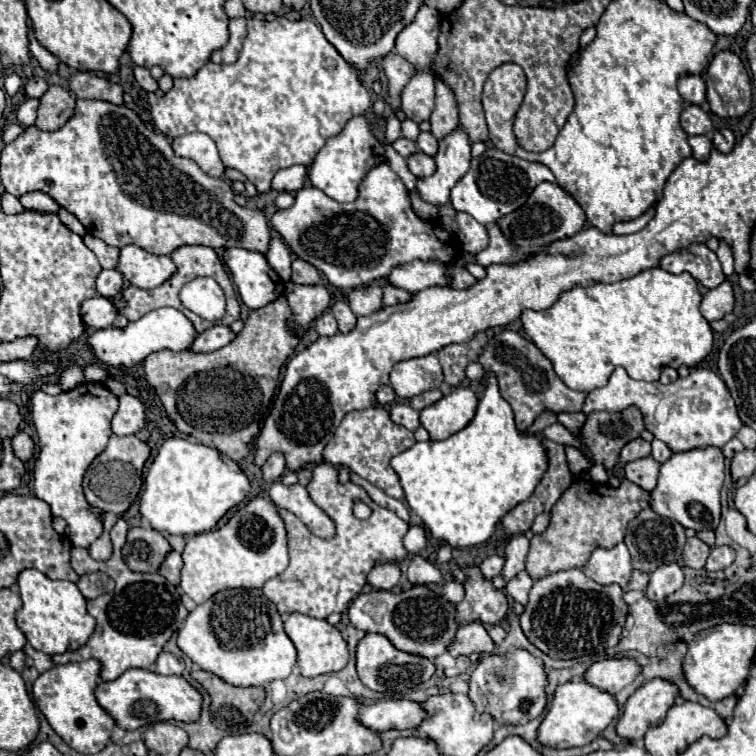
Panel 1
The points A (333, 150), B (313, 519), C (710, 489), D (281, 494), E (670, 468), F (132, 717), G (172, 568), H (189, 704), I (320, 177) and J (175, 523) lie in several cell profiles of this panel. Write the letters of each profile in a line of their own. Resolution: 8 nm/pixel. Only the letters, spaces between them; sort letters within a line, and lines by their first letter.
A I
B D
C E
F H
G
J

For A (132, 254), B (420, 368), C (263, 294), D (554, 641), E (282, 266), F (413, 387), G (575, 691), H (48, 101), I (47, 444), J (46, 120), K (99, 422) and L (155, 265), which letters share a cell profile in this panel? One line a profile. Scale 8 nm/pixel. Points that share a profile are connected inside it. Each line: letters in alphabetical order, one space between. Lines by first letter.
A L
B F
C
D
E
G
H J
I K

